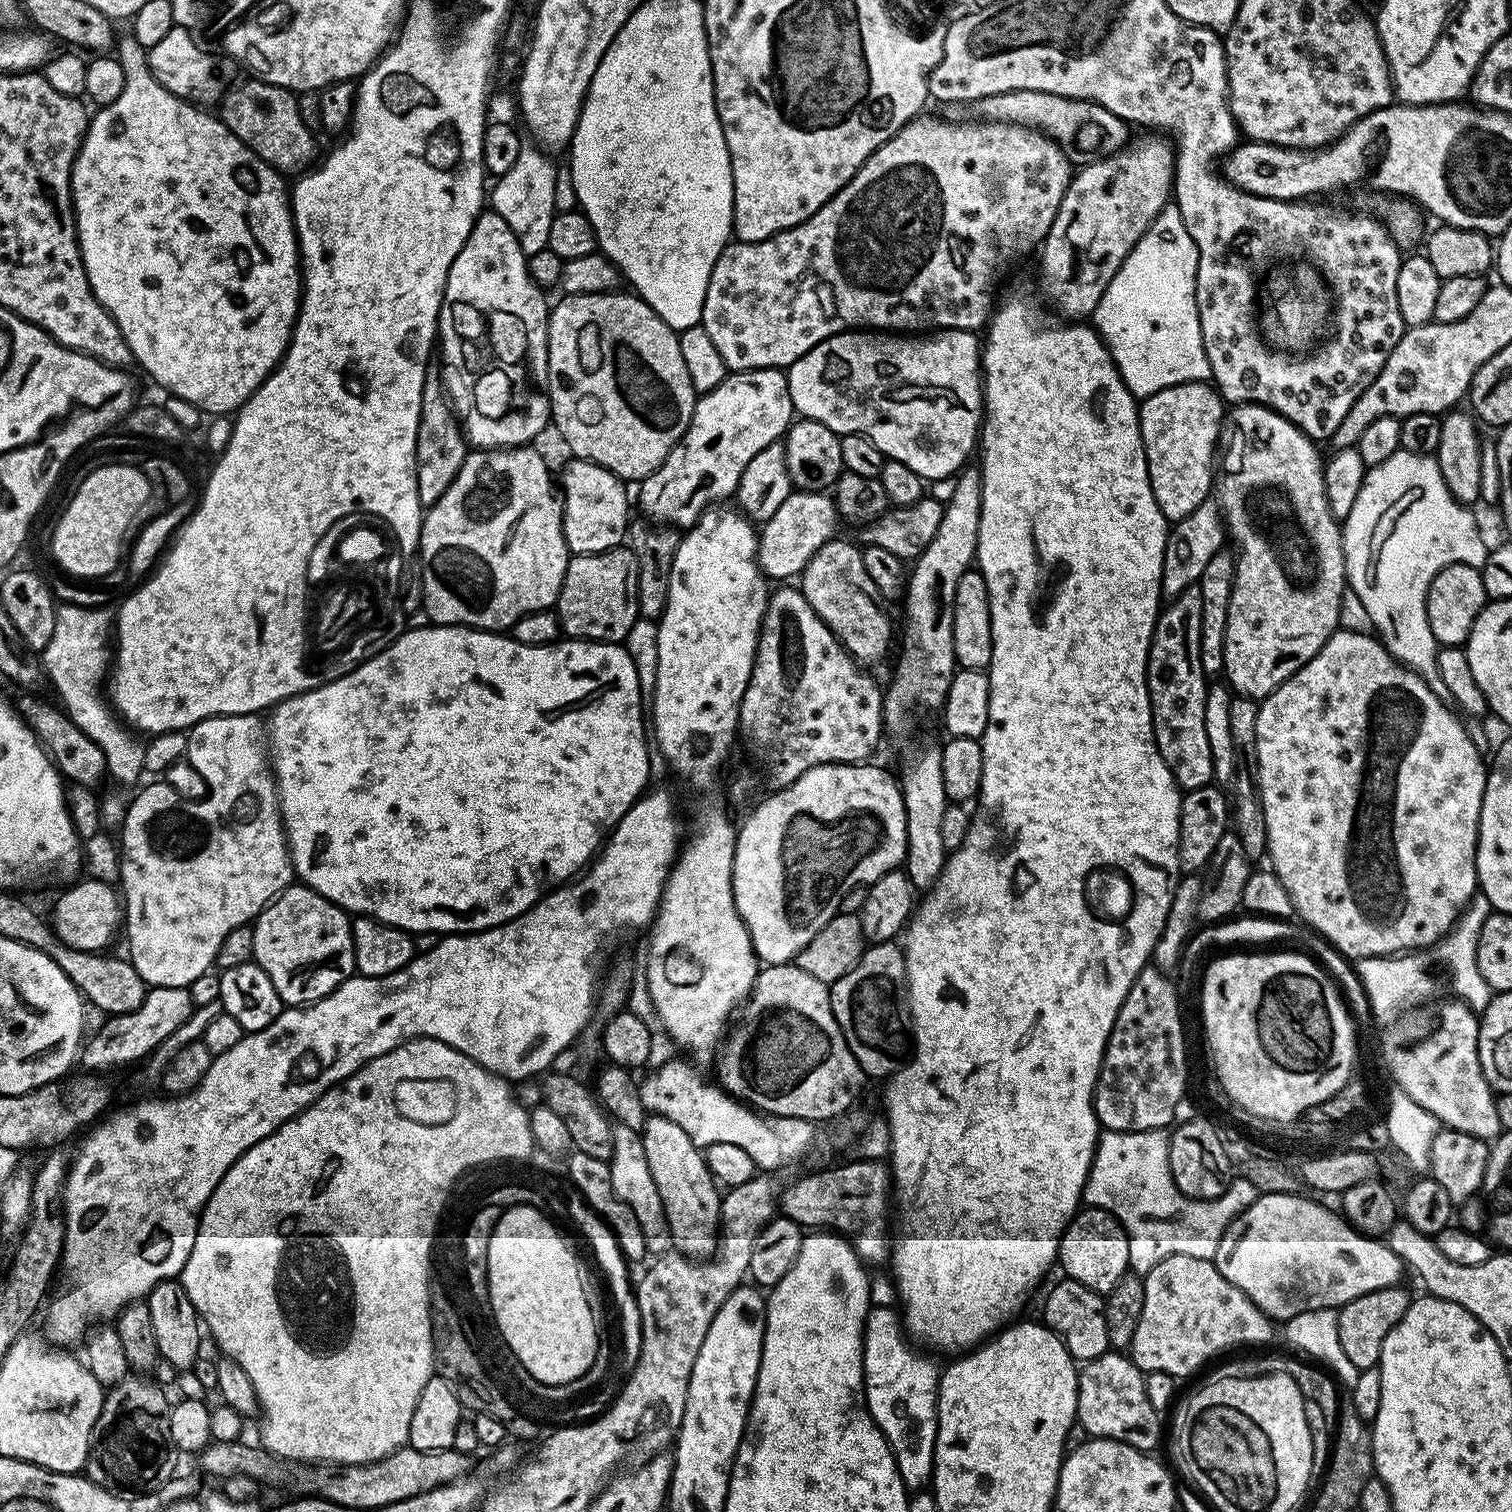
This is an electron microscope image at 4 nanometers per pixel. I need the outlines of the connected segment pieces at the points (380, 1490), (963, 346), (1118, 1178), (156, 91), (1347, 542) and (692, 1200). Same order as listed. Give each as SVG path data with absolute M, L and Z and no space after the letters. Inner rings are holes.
M240 1440L234 1442L210 1442L198 1453L199 1471L209 1472L212 1476L249 1476L251 1480L264 1484L281 1484L301 1497L323 1498L333 1504L341 1504L349 1510L372 1508L402 1502L402 1498L414 1498L426 1494L443 1484L469 1475L473 1471L473 1457L466 1452L456 1452L453 1448L427 1452L405 1446L391 1452L386 1458L375 1460L372 1464L325 1464L323 1462L297 1462L281 1460L273 1456L267 1448L251 1448Z
M945 328L935 334L865 334L860 330L849 330L840 332L837 336L826 338L814 350L802 354L786 370L790 398L792 399L795 411L803 419L822 422L831 432L840 436L865 436L882 450L885 457L898 462L906 462L914 474L923 476L925 481L931 482L941 479L944 476L951 476L959 473L965 467L968 455L972 448L977 447L978 437L982 427L982 409L984 406L984 390L982 387L982 344L976 332L964 332L960 328Z
M1101 1131L1096 1157L1088 1171L1082 1197L1085 1205L1109 1212L1124 1227L1130 1246L1129 1269L1146 1274L1167 1256L1189 1256L1215 1261L1218 1242L1236 1217L1256 1201L1256 1188L1239 1178L1216 1200L1192 1200L1178 1190L1170 1174L1167 1131Z
M124 34L117 39L114 45L114 55L119 60L122 70L126 70L126 86L122 86L122 94L118 94L116 101L103 105L97 111L100 113L97 116L95 113L89 119L88 131L84 133L84 140L80 144L80 151L76 153L76 160L72 163L72 212L76 216L76 240L80 243L80 257L84 263L86 278L90 282L90 290L94 294L94 298L106 311L112 313L118 330L122 330L122 338L126 342L126 346L130 346L133 361L137 365L140 363L165 388L165 393L177 396L194 406L198 406L200 411L205 414L211 414L211 412L229 412L229 414L232 414L255 394L258 386L262 386L262 382L266 377L283 360L284 351L288 349L288 343L292 340L292 327L295 326L296 316L300 312L300 293L302 291L300 250L296 242L296 227L292 225L290 196L284 188L285 177L266 163L265 160L253 154L220 119L213 115L213 113L212 116L208 113L211 111L205 110L203 107L197 106L187 100L183 100L180 96L175 96L170 90L166 90L166 86L162 86L162 82L158 82L154 78L152 71L148 69L148 49L143 48L132 35Z
M1401 450L1386 458L1386 462L1365 471L1358 498L1354 498L1354 506L1343 520L1340 534L1347 587L1358 594L1362 606L1366 606L1373 629L1389 654L1405 668L1421 676L1428 689L1442 701L1448 700L1448 691L1446 682L1442 682L1442 674L1438 674L1438 645L1430 630L1426 598L1430 582L1434 582L1434 578L1446 566L1465 564L1483 569L1490 544L1484 541L1472 511L1471 507L1460 504L1450 494L1436 465L1435 455L1419 456Z
M649 1115L644 1123L642 1133L646 1162L650 1166L650 1174L654 1178L654 1186L658 1186L658 1198L662 1198L662 1206L668 1223L668 1235L675 1251L684 1253L689 1258L708 1258L717 1251L718 1229L720 1226L720 1201L721 1193L712 1175L706 1166L704 1153L696 1148L694 1142L686 1136L686 1131L675 1122L670 1122L666 1117Z

